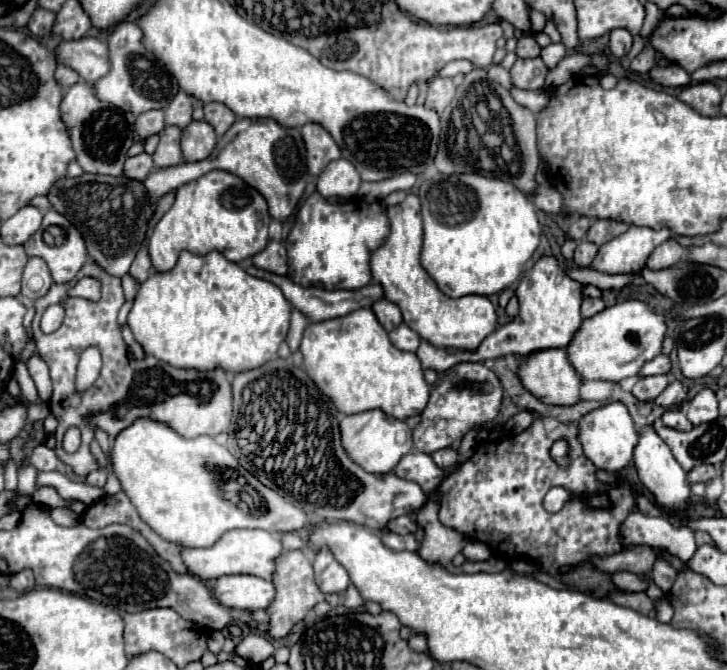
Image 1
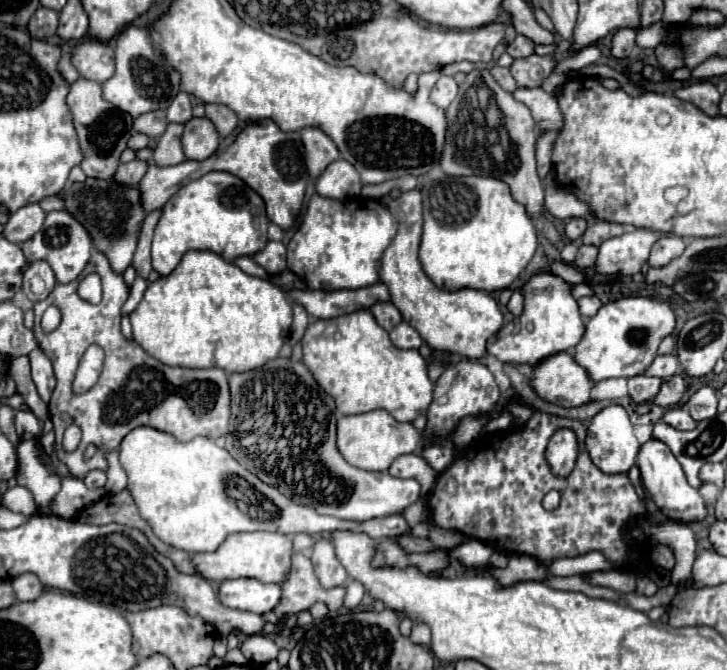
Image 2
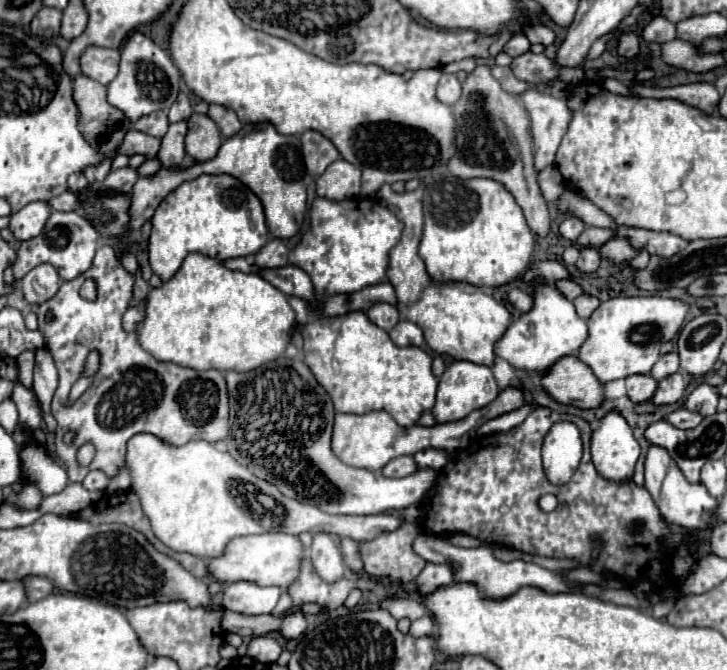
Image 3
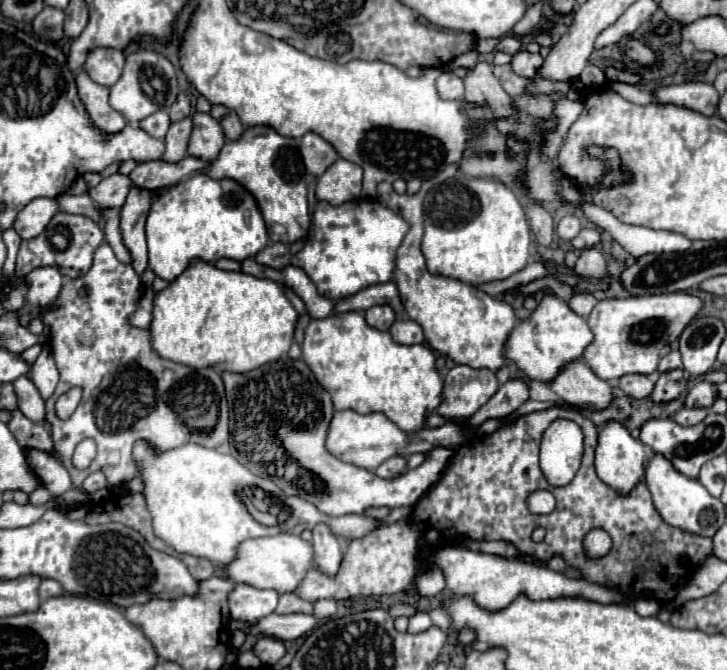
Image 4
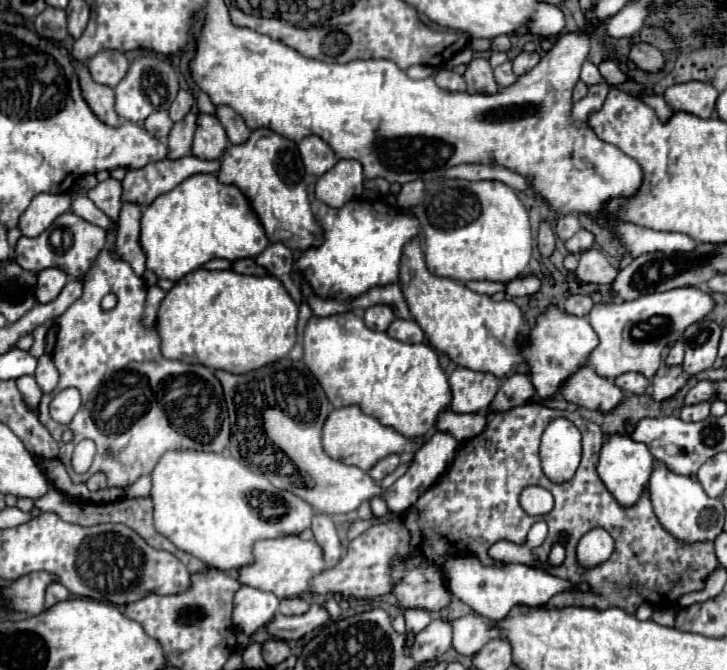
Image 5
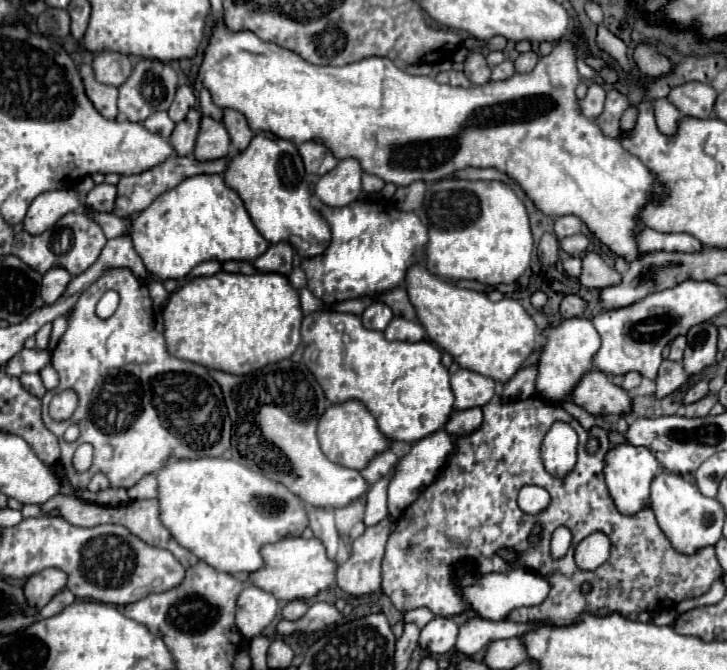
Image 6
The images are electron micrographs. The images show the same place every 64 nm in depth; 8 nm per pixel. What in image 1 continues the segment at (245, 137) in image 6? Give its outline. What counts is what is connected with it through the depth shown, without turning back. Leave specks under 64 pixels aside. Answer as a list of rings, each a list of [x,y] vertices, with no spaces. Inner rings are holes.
[[[220,102],[204,104],[204,118],[206,118],[206,122],[210,122],[210,126],[214,126],[218,136],[222,136],[236,120],[234,112],[228,110],[226,106],[222,106]]]

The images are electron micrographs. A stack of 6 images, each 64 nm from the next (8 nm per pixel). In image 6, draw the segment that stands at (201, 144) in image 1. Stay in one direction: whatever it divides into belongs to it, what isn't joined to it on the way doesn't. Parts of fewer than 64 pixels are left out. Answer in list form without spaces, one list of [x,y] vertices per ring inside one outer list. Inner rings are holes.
[[[202,116],[200,122],[200,132],[196,138],[196,148],[194,156],[198,160],[216,160],[216,158],[226,158],[230,148],[230,136],[224,128],[222,122]]]

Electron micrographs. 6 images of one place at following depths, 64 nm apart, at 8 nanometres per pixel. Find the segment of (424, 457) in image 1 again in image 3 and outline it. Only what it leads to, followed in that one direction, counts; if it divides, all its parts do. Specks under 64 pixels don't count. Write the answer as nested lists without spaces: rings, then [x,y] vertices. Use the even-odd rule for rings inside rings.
[[[398,456],[398,458],[394,458],[394,460],[390,460],[386,466],[384,466],[384,470],[382,470],[382,474],[384,476],[410,476],[410,474],[414,474],[418,470],[418,464],[414,462],[414,458],[412,456]]]

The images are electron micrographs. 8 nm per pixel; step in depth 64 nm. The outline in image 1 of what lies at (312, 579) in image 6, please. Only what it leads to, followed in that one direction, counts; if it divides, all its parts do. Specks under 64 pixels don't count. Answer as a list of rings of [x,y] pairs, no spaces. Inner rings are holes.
[[[230,530],[210,548],[182,548],[182,560],[190,574],[202,578],[204,582],[216,580],[224,574],[254,574],[264,580],[272,578],[274,560],[282,554],[280,538],[266,530]]]

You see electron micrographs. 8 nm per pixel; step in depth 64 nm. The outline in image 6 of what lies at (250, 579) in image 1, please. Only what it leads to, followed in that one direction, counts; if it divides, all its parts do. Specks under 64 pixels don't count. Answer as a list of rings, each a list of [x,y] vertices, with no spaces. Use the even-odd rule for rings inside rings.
[[[248,586],[238,596],[236,626],[244,638],[260,636],[260,632],[274,620],[278,612],[278,600],[256,586]]]

